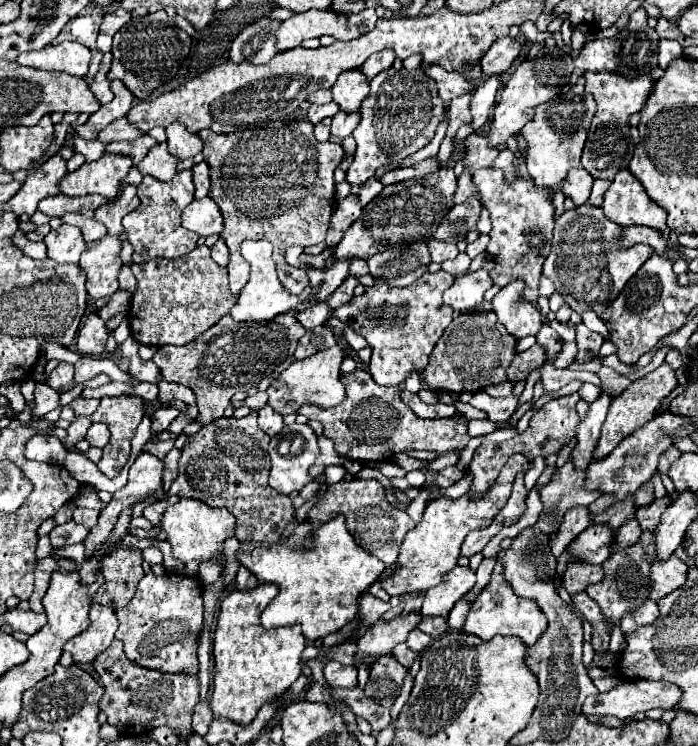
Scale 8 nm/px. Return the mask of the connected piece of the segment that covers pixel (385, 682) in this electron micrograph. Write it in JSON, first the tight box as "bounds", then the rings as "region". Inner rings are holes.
{"bounds":[364,656,408,708],"region":[[[384,656],[378,662],[374,662],[364,694],[376,704],[392,708],[394,700],[400,694],[406,674],[408,670],[402,664],[398,664],[392,656]]]}

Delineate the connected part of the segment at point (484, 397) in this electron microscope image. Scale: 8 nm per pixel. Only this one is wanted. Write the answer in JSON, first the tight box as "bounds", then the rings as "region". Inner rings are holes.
{"bounds":[470,392,518,424],"region":[[[476,392],[470,400],[470,406],[482,410],[488,414],[490,422],[496,424],[504,424],[516,410],[518,406],[518,398],[516,396],[508,396],[508,398],[492,398],[486,392]]]}

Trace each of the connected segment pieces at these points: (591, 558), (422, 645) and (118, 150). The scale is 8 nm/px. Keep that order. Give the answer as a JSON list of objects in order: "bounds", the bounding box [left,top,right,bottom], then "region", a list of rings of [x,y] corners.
[{"bounds":[554,524,614,588],"region":[[[594,524],[588,526],[566,550],[562,556],[556,558],[556,574],[554,584],[556,588],[562,584],[564,570],[568,566],[568,560],[582,560],[588,564],[602,564],[610,556],[610,544],[614,540],[614,530],[610,530],[606,524]]]},{"bounds":[406,628,432,652],"region":[[[418,628],[412,630],[410,636],[408,636],[408,640],[406,640],[406,644],[408,644],[408,648],[410,648],[412,652],[422,652],[422,650],[426,650],[426,648],[430,646],[430,642],[432,642],[432,636],[420,632]]]},{"bounds":[106,134,158,164],"region":[[[144,134],[144,136],[136,138],[136,140],[132,140],[132,142],[110,142],[110,144],[106,146],[106,152],[132,156],[134,164],[138,164],[138,162],[148,154],[148,150],[150,150],[152,146],[156,146],[156,144],[158,144],[158,142],[156,142],[152,136]]]}]

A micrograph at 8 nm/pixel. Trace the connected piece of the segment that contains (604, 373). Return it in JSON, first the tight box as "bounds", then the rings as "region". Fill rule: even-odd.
{"bounds":[598,366,632,399],"region":[[[602,366],[598,370],[598,376],[600,376],[602,391],[607,393],[612,399],[618,398],[632,384],[630,378],[620,376],[616,370],[606,368],[606,366]]]}

